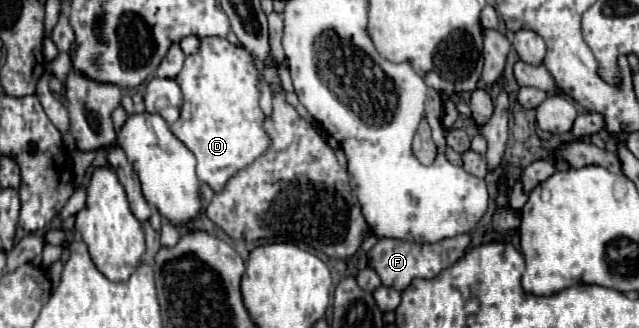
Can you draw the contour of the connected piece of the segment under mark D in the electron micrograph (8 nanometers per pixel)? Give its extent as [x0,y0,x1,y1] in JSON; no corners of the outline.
[170,37,270,193]

